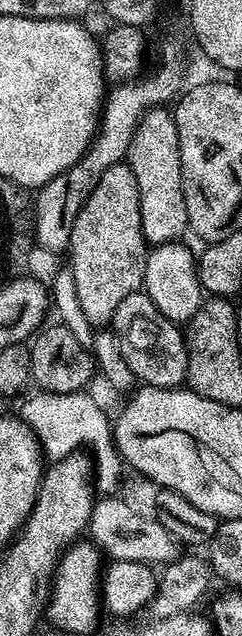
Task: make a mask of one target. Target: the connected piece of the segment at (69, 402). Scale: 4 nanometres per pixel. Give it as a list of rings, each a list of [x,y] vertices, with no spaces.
[[[77,390],[67,394],[47,394],[34,392],[34,395],[22,406],[20,417],[29,424],[32,432],[42,445],[42,453],[51,463],[60,461],[64,456],[77,454],[85,448],[94,460],[96,490],[102,496],[114,496],[119,493],[124,463],[114,447],[114,432],[111,419],[106,419],[102,406],[90,395],[90,392]]]

